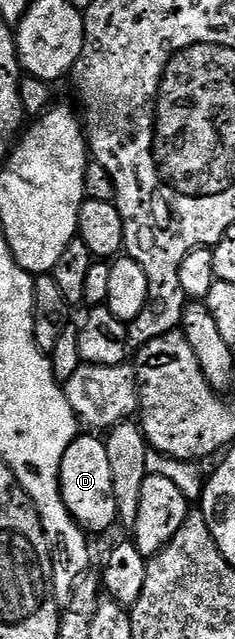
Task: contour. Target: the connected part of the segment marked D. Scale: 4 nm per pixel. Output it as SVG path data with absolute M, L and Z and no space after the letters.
M99 435L83 436L76 436L75 441L69 443L65 459L61 459L59 490L71 518L88 534L94 535L105 532L111 524L114 526L119 512L113 495L113 474L104 438Z

